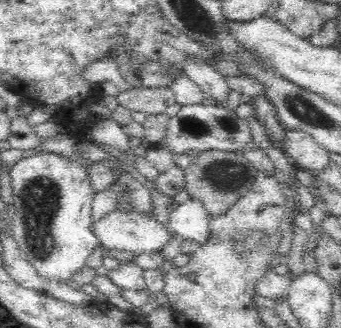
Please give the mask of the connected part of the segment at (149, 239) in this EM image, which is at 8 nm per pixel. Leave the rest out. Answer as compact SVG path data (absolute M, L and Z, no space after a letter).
M115 209L96 221L92 220L90 227L101 247L116 251L154 253L162 250L170 241L168 231L147 213Z

